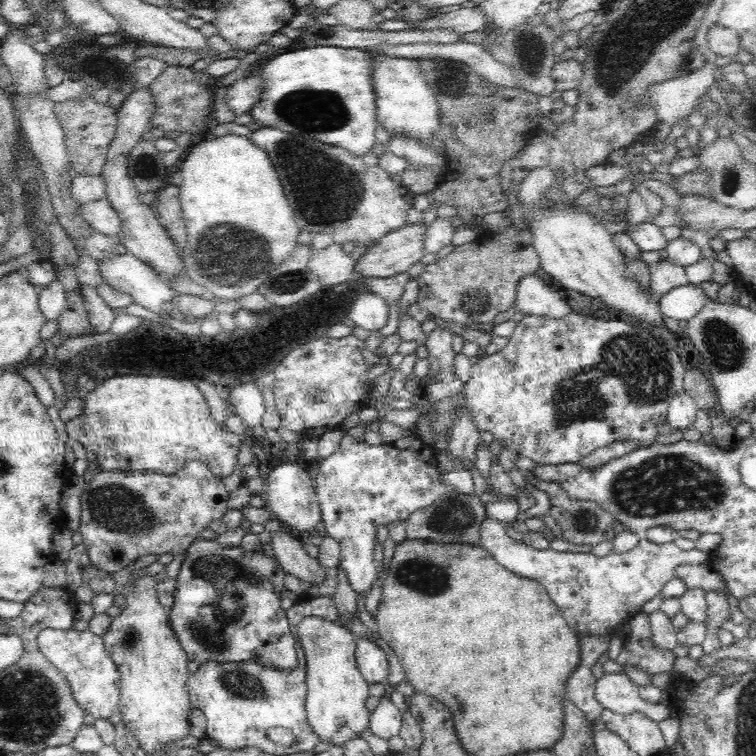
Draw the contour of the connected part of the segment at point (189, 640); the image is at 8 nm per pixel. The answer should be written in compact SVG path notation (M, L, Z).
M196 537L192 544L184 552L186 557L181 563L180 574L176 578L176 592L174 592L174 606L169 610L171 616L172 631L176 634L176 639L180 640L180 645L187 652L188 661L197 663L209 662L212 660L218 663L224 662L247 662L255 661L264 664L264 667L276 667L282 669L294 668L298 664L297 651L295 648L296 640L291 633L290 622L288 621L285 610L280 606L281 595L285 592L284 575L285 573L272 557L264 552L244 550L240 545L237 547L226 547L214 541Z

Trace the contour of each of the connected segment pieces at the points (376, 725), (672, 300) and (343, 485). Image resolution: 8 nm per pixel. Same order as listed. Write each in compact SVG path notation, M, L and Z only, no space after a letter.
M382 695L378 706L372 712L371 728L374 735L388 740L399 734L403 719L396 704L388 697Z
M688 282L659 296L659 305L664 316L678 321L689 321L700 312L708 299L710 298L700 284Z
M418 434L405 435L396 442L382 446L370 446L346 436L340 443L340 448L322 460L322 464L313 466L315 491L320 505L323 535L339 542L340 566L344 569L349 586L353 593L359 596L368 594L374 584L378 573L378 562L374 560L374 542L376 532L380 526L388 526L398 520L406 520L412 512L434 504L438 498L457 492L452 484L442 483L440 470L437 467L436 452L430 443L424 443Z

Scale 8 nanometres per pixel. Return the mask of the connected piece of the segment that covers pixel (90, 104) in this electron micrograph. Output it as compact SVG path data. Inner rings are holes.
M92 96L86 100L69 99L53 107L57 121L65 133L70 164L77 175L101 176L107 162L107 151L117 132L117 112L108 104L98 104Z

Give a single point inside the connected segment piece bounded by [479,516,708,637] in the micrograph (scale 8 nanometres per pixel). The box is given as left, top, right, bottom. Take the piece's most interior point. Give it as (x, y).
(593, 593)

